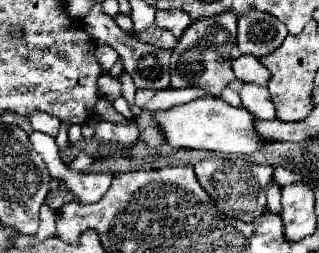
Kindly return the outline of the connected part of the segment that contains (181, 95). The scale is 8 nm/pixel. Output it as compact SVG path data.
M166 88L166 90L158 90L156 96L152 100L148 100L142 110L168 110L176 104L186 104L190 100L196 100L196 98L202 98L206 96L204 90L200 88L184 88L184 90L174 90L174 88Z

